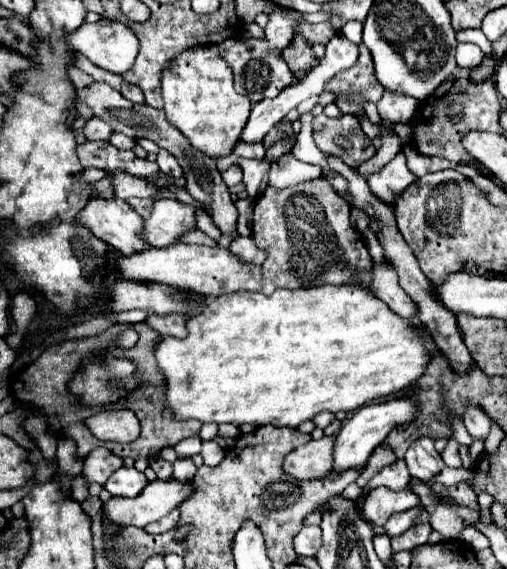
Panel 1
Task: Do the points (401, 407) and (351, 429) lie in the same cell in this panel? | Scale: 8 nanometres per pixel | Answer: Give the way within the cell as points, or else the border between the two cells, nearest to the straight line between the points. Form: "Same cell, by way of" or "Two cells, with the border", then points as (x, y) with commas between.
Same cell, by way of (357, 429)

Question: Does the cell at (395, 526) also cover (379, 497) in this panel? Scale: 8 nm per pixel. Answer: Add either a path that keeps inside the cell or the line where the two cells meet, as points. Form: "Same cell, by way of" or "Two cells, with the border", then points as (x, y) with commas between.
Two cells, with the border (383, 526), (386, 523), (386, 520), (388, 520), (388, 518), (392, 516), (392, 514), (402, 513), (406, 510), (411, 510), (415, 507), (420, 507)

